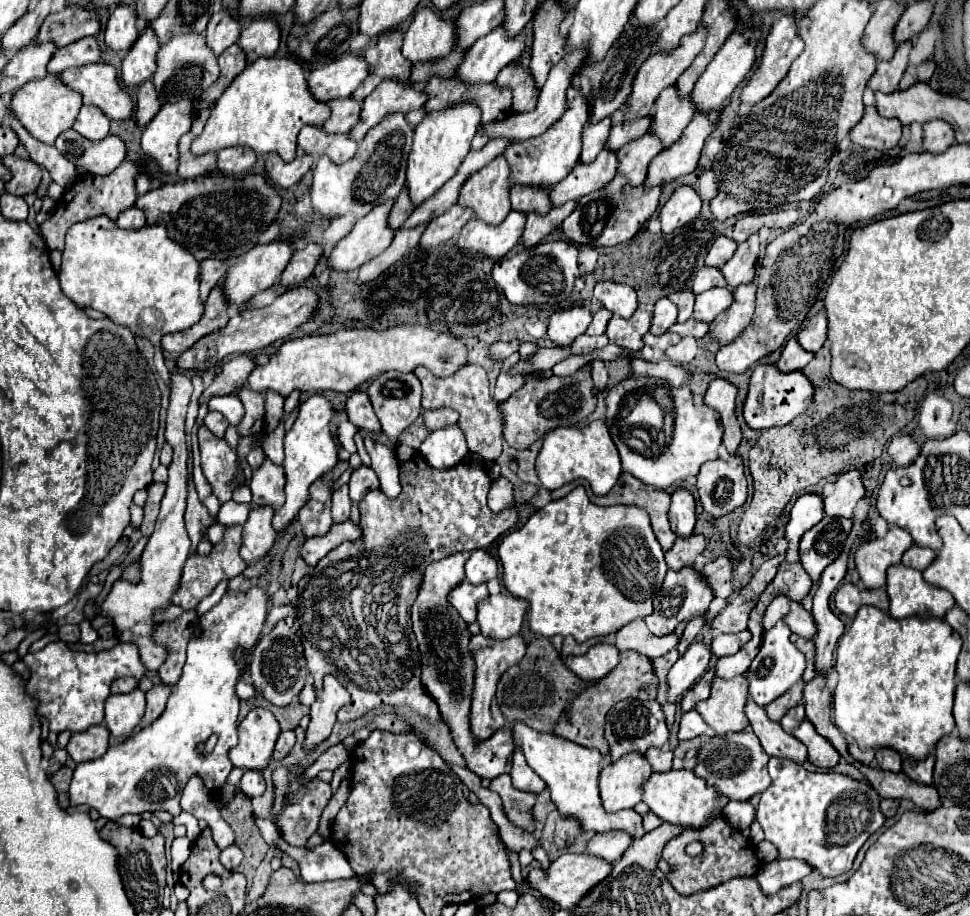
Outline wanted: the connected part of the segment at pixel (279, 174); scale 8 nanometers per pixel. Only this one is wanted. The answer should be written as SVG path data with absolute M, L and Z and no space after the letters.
M300 152L292 162L284 162L278 154L268 154L266 176L280 188L290 188L312 168L312 156Z

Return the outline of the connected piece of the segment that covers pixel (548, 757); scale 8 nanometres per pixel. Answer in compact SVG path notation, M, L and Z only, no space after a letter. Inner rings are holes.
M524 724L514 726L514 744L522 748L528 766L546 782L552 802L564 818L572 818L580 824L582 830L626 830L632 838L640 838L644 834L642 816L634 810L620 810L608 814L602 808L600 792L598 792L598 774L600 774L600 752L594 748L584 748L580 744L568 742L564 738L556 738L548 732L536 732Z

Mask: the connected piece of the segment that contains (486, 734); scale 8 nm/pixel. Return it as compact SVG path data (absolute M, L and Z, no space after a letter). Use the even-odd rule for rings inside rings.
M482 634L470 638L470 652L474 654L476 660L476 678L474 678L474 694L472 694L472 710L470 710L470 724L476 740L486 740L490 738L498 728L504 726L504 716L500 714L500 708L496 706L496 682L500 678L500 672L508 670L508 666L514 666L524 658L526 654L526 644L520 634L510 636L506 640L494 640L486 638Z

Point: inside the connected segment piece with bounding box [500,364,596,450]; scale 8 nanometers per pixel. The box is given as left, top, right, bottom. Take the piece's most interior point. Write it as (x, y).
(542, 403)

